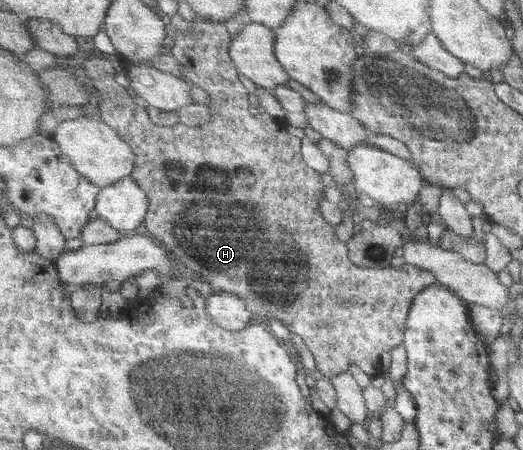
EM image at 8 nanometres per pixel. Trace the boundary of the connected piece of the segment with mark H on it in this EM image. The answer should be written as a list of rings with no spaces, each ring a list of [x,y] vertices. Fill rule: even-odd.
[[[204,19],[195,20],[192,22],[192,28],[189,33],[176,30],[173,39],[174,45],[171,47],[170,53],[183,66],[183,74],[185,74],[186,80],[209,94],[211,101],[207,106],[212,110],[212,120],[205,126],[191,127],[181,122],[171,127],[155,124],[150,119],[145,107],[130,102],[125,90],[117,90],[115,72],[119,70],[116,68],[116,63],[112,57],[101,55],[101,58],[95,58],[95,60],[82,63],[85,78],[89,79],[90,84],[93,85],[92,92],[98,99],[101,120],[110,124],[114,129],[117,129],[120,136],[132,146],[133,152],[136,154],[136,167],[131,176],[133,176],[133,180],[136,180],[137,184],[148,194],[150,207],[148,216],[145,218],[145,226],[148,234],[153,236],[157,242],[160,242],[172,255],[175,254],[175,258],[181,264],[185,264],[187,268],[199,272],[201,276],[205,276],[205,280],[209,278],[209,282],[219,288],[219,290],[214,288],[214,292],[223,292],[225,290],[225,292],[243,298],[247,308],[253,314],[261,314],[261,316],[269,316],[269,318],[275,316],[291,332],[301,336],[303,343],[307,344],[309,351],[312,352],[317,369],[324,377],[331,379],[334,376],[349,371],[351,363],[357,364],[357,366],[360,366],[372,377],[377,374],[383,374],[381,363],[382,354],[384,352],[391,352],[396,346],[404,344],[409,313],[412,310],[416,296],[428,286],[438,283],[437,277],[432,272],[409,263],[405,263],[399,268],[389,266],[387,268],[376,269],[357,266],[351,260],[347,242],[342,242],[337,238],[333,229],[334,226],[328,220],[325,220],[323,214],[319,212],[322,200],[326,198],[326,186],[323,184],[321,174],[305,164],[305,160],[303,160],[303,156],[301,155],[301,139],[293,136],[288,131],[287,124],[284,121],[270,116],[261,110],[253,111],[249,107],[249,92],[241,84],[241,80],[239,80],[240,72],[236,68],[230,52],[230,44],[232,43],[231,34],[227,32],[223,21],[221,23],[215,23]]]

